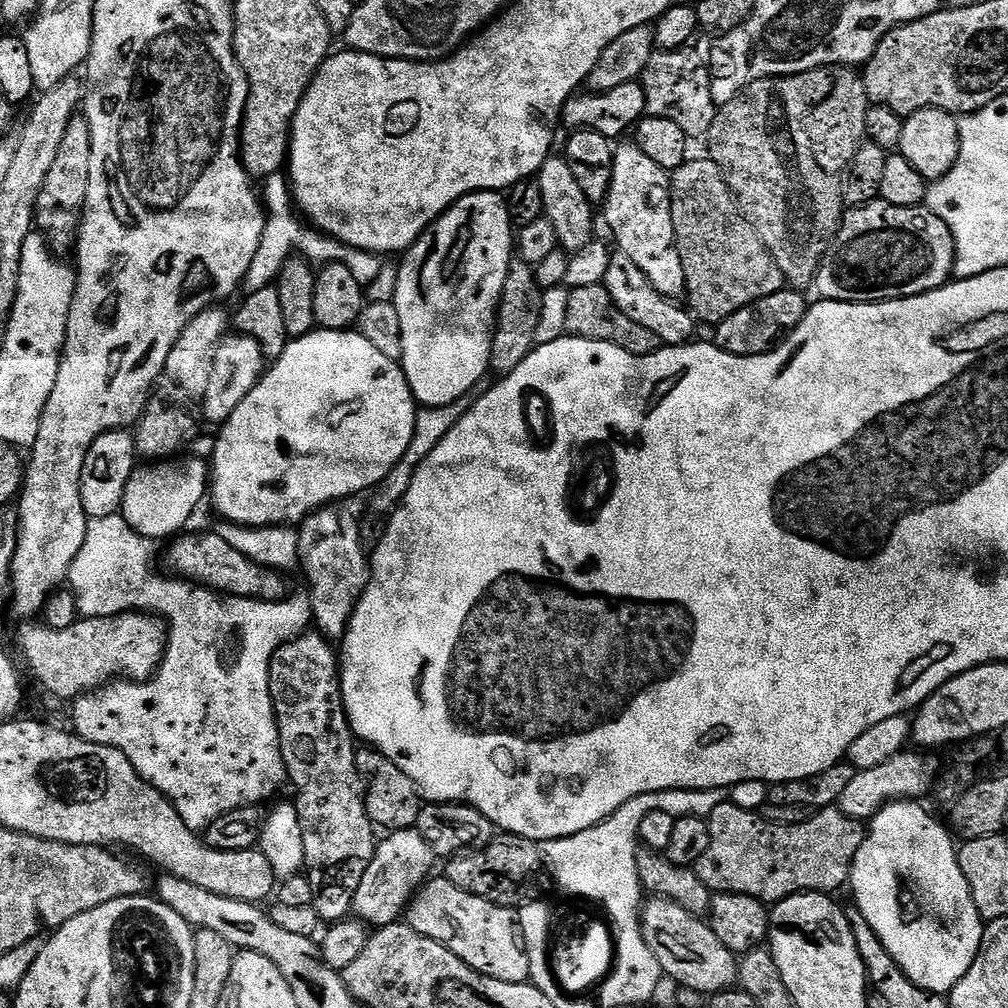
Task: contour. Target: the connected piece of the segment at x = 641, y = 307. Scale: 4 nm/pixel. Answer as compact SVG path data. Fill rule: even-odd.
M617 251L611 257L603 285L610 298L614 298L614 306L618 306L618 310L622 310L622 314L628 315L633 322L638 322L638 326L647 326L652 333L658 334L661 345L686 344L695 337L692 335L698 329L698 324L691 311L677 301L658 294L658 290L650 286L646 274L642 274L642 270L638 270L638 266L634 266L633 260L626 258L626 254Z

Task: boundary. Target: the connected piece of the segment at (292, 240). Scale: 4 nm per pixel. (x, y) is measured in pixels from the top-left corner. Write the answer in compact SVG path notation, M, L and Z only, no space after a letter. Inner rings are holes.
M283 171L263 181L262 203L266 209L266 219L262 230L262 242L258 242L258 254L254 254L254 262L250 262L250 270L242 285L245 293L262 290L266 285L273 283L280 275L282 266L289 256L299 254L309 260L313 266L325 264L341 264L358 278L358 282L366 286L367 303L386 302L393 303L398 290L399 267L395 263L384 264L380 268L381 257L374 252L358 250L354 246L346 246L332 236L327 236L319 228L313 228L306 222L305 217L298 211L298 205L292 194L292 185L289 177Z

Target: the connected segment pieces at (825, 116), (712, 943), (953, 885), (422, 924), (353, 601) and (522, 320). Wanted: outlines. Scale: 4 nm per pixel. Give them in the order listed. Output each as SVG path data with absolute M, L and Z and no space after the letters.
M829 66L826 68L815 68L802 74L793 76L771 76L765 80L756 80L750 86L746 86L733 100L719 105L716 109L716 117L706 137L708 144L707 159L713 160L722 170L724 181L728 189L736 197L740 206L741 214L754 226L754 230L762 238L762 242L770 250L778 270L782 270L785 285L792 290L808 290L816 283L816 275L824 256L832 247L832 241L836 233L840 231L840 221L844 219L846 205L844 202L844 190L846 185L846 173L852 165L852 159L860 145L865 143L866 137L866 114L870 107L868 91L864 85L863 75L852 66Z
M649 899L640 913L640 929L646 946L650 946L654 958L658 958L661 973L665 977L673 976L681 989L711 994L723 992L737 983L737 953L718 942L711 923L682 910L682 906L669 900Z
M894 800L892 803L884 805L872 817L867 825L862 846L852 863L850 889L852 888L852 896L856 899L853 900L854 906L862 914L862 918L866 918L866 922L870 922L870 926L874 926L874 934L878 934L882 946L886 946L886 950L894 958L894 962L898 962L898 966L908 975L910 982L914 982L924 992L948 994L951 993L954 985L963 978L966 970L970 970L970 966L974 966L974 958L978 958L980 948L982 947L982 938L984 937L986 924L985 921L980 919L978 906L974 906L974 898L970 894L970 886L966 882L966 874L962 874L958 844L954 839L953 833L943 823L940 825L922 805L923 803L911 800Z
M429 879L424 887L412 897L406 913L406 923L418 934L446 946L446 950L450 950L478 974L502 982L525 983L530 977L530 958L528 957L528 946L524 942L524 931L520 929L519 915L513 909L511 912L510 909L488 900L487 895L475 896L467 887L453 884L451 879L436 879Z
M325 506L317 512L309 512L308 517L299 525L300 538L299 567L304 568L304 576L308 579L308 590L306 596L311 600L311 619L316 619L315 631L330 642L343 641L350 618L362 598L362 594L368 585L370 575L370 564L366 559L366 553L360 544L359 519L355 520L344 506Z
M519 258L513 259L506 274L506 286L502 286L500 311L498 313L498 327L492 335L492 363L493 373L507 374L513 372L536 347L536 331L538 322L542 318L542 302L544 293L536 281L533 265L527 264Z

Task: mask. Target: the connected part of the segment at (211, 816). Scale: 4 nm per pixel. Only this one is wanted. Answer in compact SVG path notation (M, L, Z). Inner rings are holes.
M120 514L115 516L107 516L101 520L89 520L88 529L86 530L86 542L82 546L82 550L78 550L78 558L74 558L72 563L72 569L68 572L67 583L70 585L71 592L76 595L76 601L78 602L78 610L80 611L81 617L84 618L106 618L107 616L121 616L123 612L147 612L149 614L155 614L164 621L168 629L168 646L164 649L164 660L160 663L159 668L156 669L155 676L151 680L146 680L143 682L137 682L134 680L125 680L123 678L104 685L103 688L91 693L85 694L83 696L76 697L75 700L71 701L70 708L72 708L72 724L71 727L74 729L75 735L81 736L84 740L89 740L95 744L105 744L111 748L117 748L122 754L126 754L126 758L134 766L134 770L137 774L150 786L154 786L164 795L164 797L172 803L174 810L178 810L178 814L182 814L182 822L186 822L186 826L190 826L193 832L200 834L203 833L205 828L210 826L210 822L214 822L218 818L222 818L222 814L226 814L230 810L238 810L242 806L250 806L255 804L257 806L263 805L263 800L268 800L276 791L279 790L283 784L286 784L288 780L288 771L284 765L284 759L282 758L282 750L280 749L280 739L278 738L278 726L276 725L276 715L274 714L274 706L272 705L272 699L270 698L270 662L274 658L274 654L278 649L280 649L285 640L292 640L295 636L300 635L301 632L305 631L306 624L300 616L287 616L284 612L268 612L269 605L267 603L258 600L247 600L244 596L229 596L223 592L216 592L212 588L204 588L201 584L193 584L191 580L182 580L177 578L175 575L167 574L168 576L163 576L162 573L156 572L156 548L157 546L151 539L144 537L142 534L134 531L124 517ZM235 636L240 636L240 645L236 648L236 657L232 660L232 665L229 666L226 661L224 661L224 651L228 648L228 643L231 642Z

